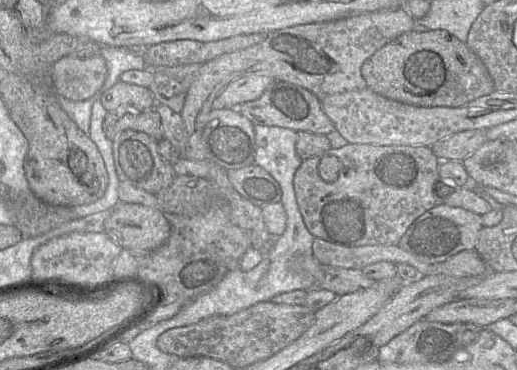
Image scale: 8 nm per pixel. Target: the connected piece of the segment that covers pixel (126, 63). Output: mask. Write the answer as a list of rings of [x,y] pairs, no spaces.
[[[101,46],[98,54],[105,59],[107,68],[102,90],[107,90],[120,81],[120,76],[125,71],[146,68],[141,54],[131,48]]]

